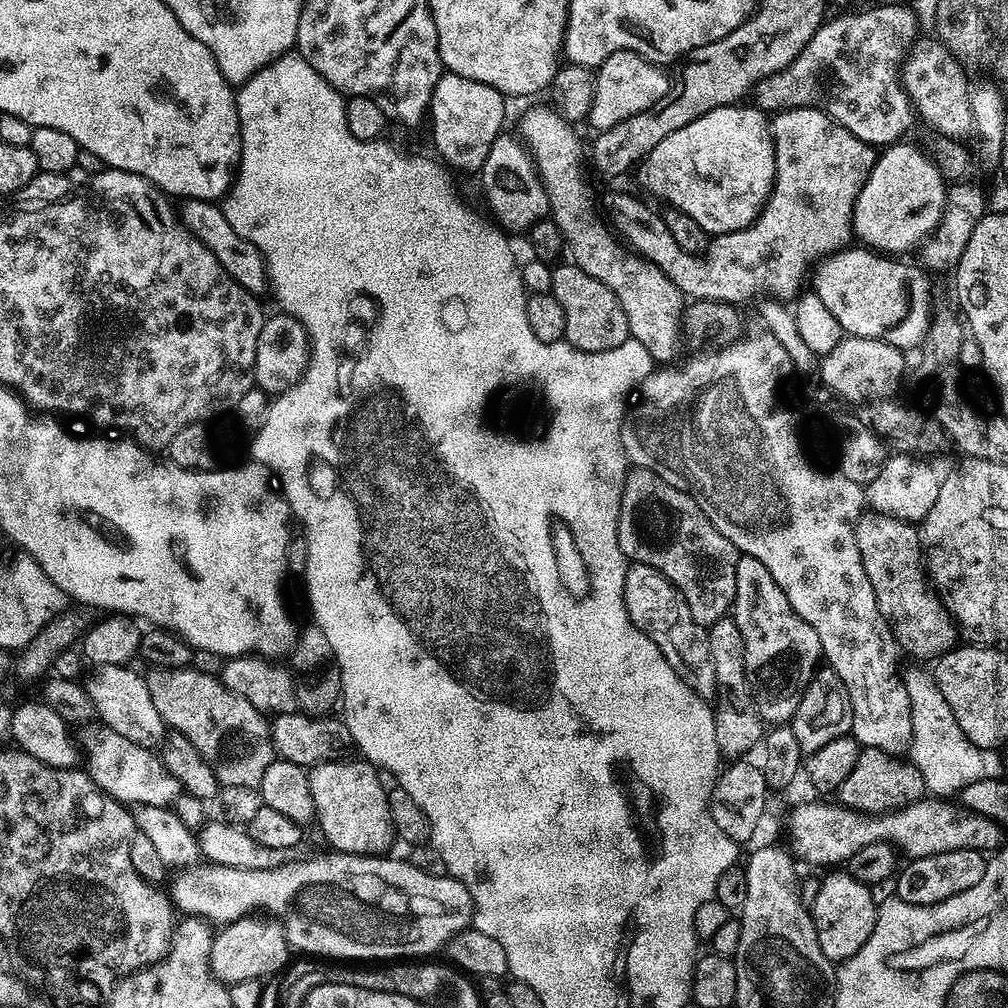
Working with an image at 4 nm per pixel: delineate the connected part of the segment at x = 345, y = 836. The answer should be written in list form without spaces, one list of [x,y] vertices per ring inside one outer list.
[[[352,759],[329,760],[311,765],[308,781],[310,782],[310,798],[314,798],[314,806],[316,807],[315,823],[320,824],[325,838],[332,843],[337,852],[349,852],[355,856],[384,856],[387,853],[387,848],[391,846],[392,840],[397,839],[390,818],[388,788],[380,781],[381,773],[367,760]]]

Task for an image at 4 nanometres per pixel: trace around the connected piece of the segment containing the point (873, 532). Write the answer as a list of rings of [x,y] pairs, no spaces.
[[[868,510],[856,522],[856,537],[866,578],[874,586],[880,613],[886,618],[897,645],[917,656],[915,659],[920,662],[935,661],[957,647],[958,624],[926,571],[926,556],[917,525]]]

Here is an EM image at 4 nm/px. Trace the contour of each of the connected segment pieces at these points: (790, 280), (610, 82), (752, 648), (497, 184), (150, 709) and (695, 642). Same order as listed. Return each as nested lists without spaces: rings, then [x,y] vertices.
[[[789,108],[786,112],[777,112],[771,117],[770,127],[776,147],[776,180],[772,183],[772,194],[763,212],[749,228],[713,235],[703,254],[687,252],[678,246],[670,236],[662,216],[652,216],[651,210],[639,204],[634,197],[616,192],[609,198],[608,208],[620,219],[619,231],[622,236],[624,231],[623,239],[645,260],[656,264],[658,270],[662,270],[662,274],[666,274],[666,278],[670,278],[670,282],[674,282],[674,286],[678,286],[685,297],[692,300],[720,300],[735,306],[742,305],[743,300],[751,296],[768,296],[764,298],[788,302],[804,288],[802,286],[809,279],[813,265],[825,256],[849,247],[854,236],[852,211],[860,187],[876,164],[877,149],[862,142],[862,138],[850,134],[850,130],[817,108]]]
[[[615,52],[614,54],[610,54],[610,58],[606,58],[601,62],[600,67],[595,69],[594,75],[596,78],[596,97],[594,98],[594,102],[592,103],[592,111],[590,113],[590,124],[593,124],[593,129],[603,130],[605,128],[609,128],[610,126],[618,126],[618,122],[622,122],[623,120],[629,120],[634,114],[638,114],[642,110],[646,110],[650,106],[654,106],[658,102],[658,98],[662,98],[666,94],[666,90],[668,89],[668,85],[670,83],[670,76],[661,65],[653,64],[651,60],[647,60],[646,58],[642,58],[637,54],[637,52]]]
[[[744,554],[738,562],[736,593],[730,613],[738,630],[742,630],[744,665],[748,689],[761,720],[772,726],[784,726],[798,710],[812,681],[822,664],[818,634],[790,606],[790,598],[782,594],[782,586],[774,582],[770,570],[758,558]]]
[[[502,134],[490,146],[490,154],[478,173],[484,200],[493,221],[507,233],[523,233],[549,215],[549,198],[527,148],[515,135]]]
[[[102,663],[91,667],[83,677],[82,685],[91,699],[93,711],[101,723],[144,748],[155,749],[163,740],[166,725],[150,698],[147,679],[132,667]]]
[[[632,562],[624,583],[624,601],[632,624],[659,646],[666,662],[676,668],[701,698],[711,701],[716,694],[716,679],[714,662],[710,658],[708,628],[694,622],[694,614],[690,614],[690,606],[686,606],[686,598],[682,598],[679,589],[654,566]]]

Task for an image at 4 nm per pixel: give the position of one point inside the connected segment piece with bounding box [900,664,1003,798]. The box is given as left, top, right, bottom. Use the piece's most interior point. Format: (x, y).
(948, 761)

